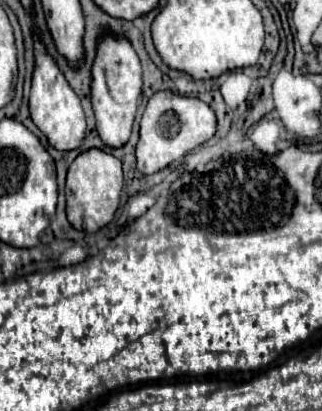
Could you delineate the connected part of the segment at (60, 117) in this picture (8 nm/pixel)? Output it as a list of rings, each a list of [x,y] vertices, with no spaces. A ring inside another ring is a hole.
[[[35,39],[35,73],[33,73],[33,85],[31,85],[31,119],[41,129],[41,133],[47,137],[49,145],[57,151],[73,151],[83,145],[85,141],[85,115],[79,103],[79,97],[73,93],[69,83],[65,81],[63,73],[57,69],[55,61],[45,53],[45,47]]]

